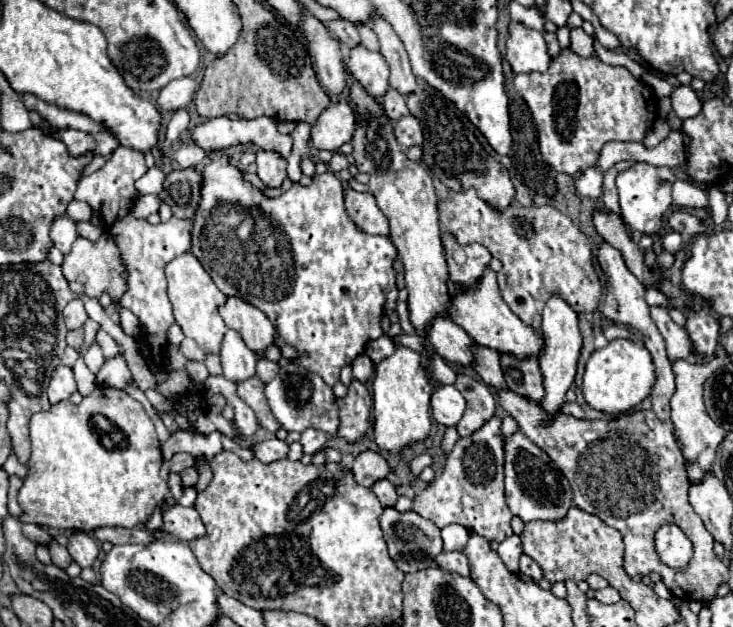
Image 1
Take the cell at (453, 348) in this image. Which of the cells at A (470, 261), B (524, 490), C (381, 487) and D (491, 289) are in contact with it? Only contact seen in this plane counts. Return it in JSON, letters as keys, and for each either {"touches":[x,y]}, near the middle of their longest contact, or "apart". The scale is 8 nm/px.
{"A":"apart","B":"apart","C":"apart","D":{"touches":[460,327]}}

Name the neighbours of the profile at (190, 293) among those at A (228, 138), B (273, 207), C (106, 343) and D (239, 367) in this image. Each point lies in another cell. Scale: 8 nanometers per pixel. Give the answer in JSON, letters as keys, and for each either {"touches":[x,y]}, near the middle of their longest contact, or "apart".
{"A":"apart","B":{"touches":[208,273]},"C":"apart","D":{"touches":[222,340]}}

